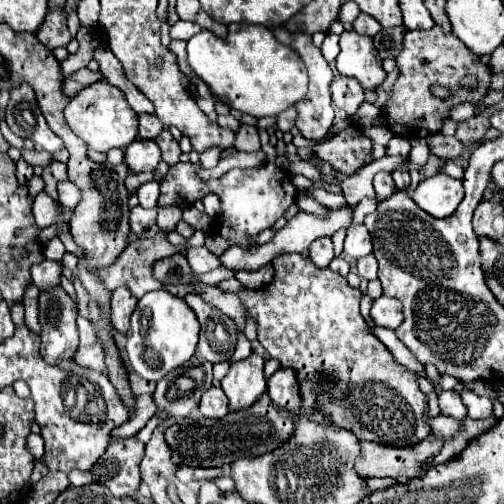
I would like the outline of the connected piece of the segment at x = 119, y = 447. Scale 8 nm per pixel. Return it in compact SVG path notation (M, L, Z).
M135 437L109 443L101 459L91 467L95 483L109 487L115 497L133 497L141 485L139 463L145 453L145 445Z

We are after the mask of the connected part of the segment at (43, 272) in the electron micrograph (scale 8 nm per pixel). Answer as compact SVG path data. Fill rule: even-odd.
M41 261L31 267L31 279L39 289L47 289L53 285L59 285L61 265L57 261Z

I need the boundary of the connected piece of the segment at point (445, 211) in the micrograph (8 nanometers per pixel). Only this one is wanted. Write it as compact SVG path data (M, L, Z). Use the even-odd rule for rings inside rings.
M437 173L433 177L419 181L415 191L411 193L411 199L429 215L443 219L453 215L453 211L461 203L463 185L459 179Z

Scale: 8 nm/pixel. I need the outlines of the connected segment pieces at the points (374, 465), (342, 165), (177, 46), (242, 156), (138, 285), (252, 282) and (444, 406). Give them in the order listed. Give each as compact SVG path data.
M429 435L415 447L383 447L371 441L361 441L361 455L355 461L359 477L415 477L443 447L443 441Z
M349 127L349 129L341 131L339 135L335 135L333 139L329 139L327 143L317 145L315 153L319 157L323 157L325 161L329 161L339 171L353 175L371 161L371 157L369 157L371 145L373 145L371 139L357 135L355 129Z
M171 41L169 51L177 57L181 72L187 76L196 76L187 63L187 41Z
M262 150L253 154L234 151L221 158L218 165L213 169L201 169L201 171L197 171L197 175L202 180L219 179L233 168L253 168L260 166L260 164L263 165L265 162L266 156Z
M159 229L153 239L141 239L137 241L137 247L127 247L123 255L119 255L117 263L103 271L103 283L107 283L109 291L119 285L129 287L131 293L141 299L145 293L161 289L161 283L151 279L151 263L179 251L181 247L173 247L167 241L167 233Z
M267 263L259 271L235 271L235 277L249 289L261 289L273 279L273 265Z
M443 391L439 395L439 409L443 415L455 417L455 419L465 419L465 415L467 415L465 405L463 405L459 393L455 393L455 391Z

